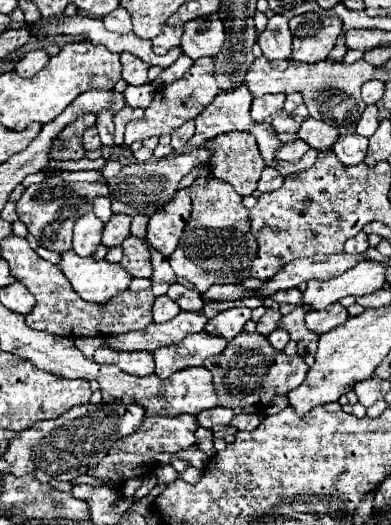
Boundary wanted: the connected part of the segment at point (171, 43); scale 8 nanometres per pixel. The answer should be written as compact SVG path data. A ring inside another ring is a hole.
M165 26L163 32L153 38L153 50L155 50L155 54L167 54L169 50L177 48L181 44L181 36L183 36L181 28Z

